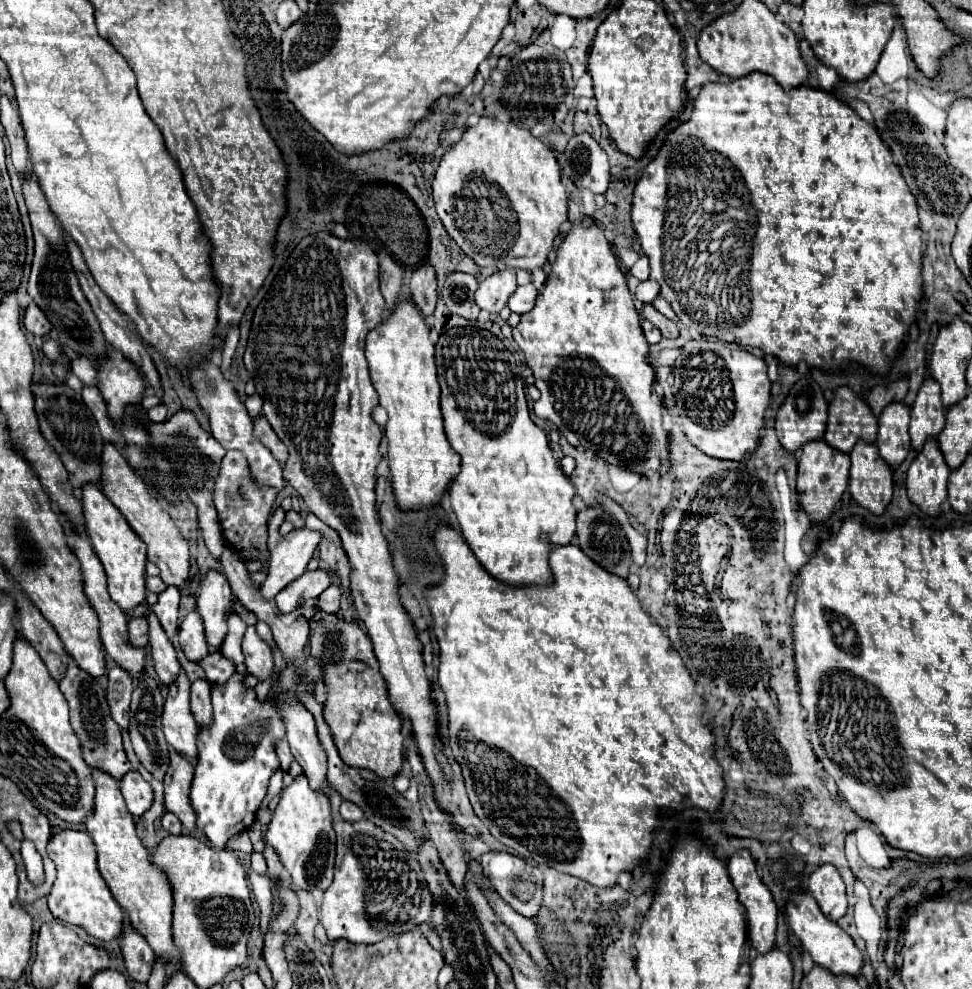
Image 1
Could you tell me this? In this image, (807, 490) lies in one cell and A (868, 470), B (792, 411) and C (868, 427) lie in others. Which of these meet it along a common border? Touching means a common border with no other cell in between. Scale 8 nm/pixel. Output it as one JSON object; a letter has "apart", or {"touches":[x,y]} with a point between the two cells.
{"A":{"touches":[849,474]},"B":{"touches":[810,442]},"C":{"touches":[834,448]}}

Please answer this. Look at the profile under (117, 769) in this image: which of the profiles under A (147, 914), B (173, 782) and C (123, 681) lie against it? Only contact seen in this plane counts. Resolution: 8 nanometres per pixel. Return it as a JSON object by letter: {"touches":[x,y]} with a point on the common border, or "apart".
{"A":{"touches":[107,773]},"B":"apart","C":{"touches":[109,709]}}

